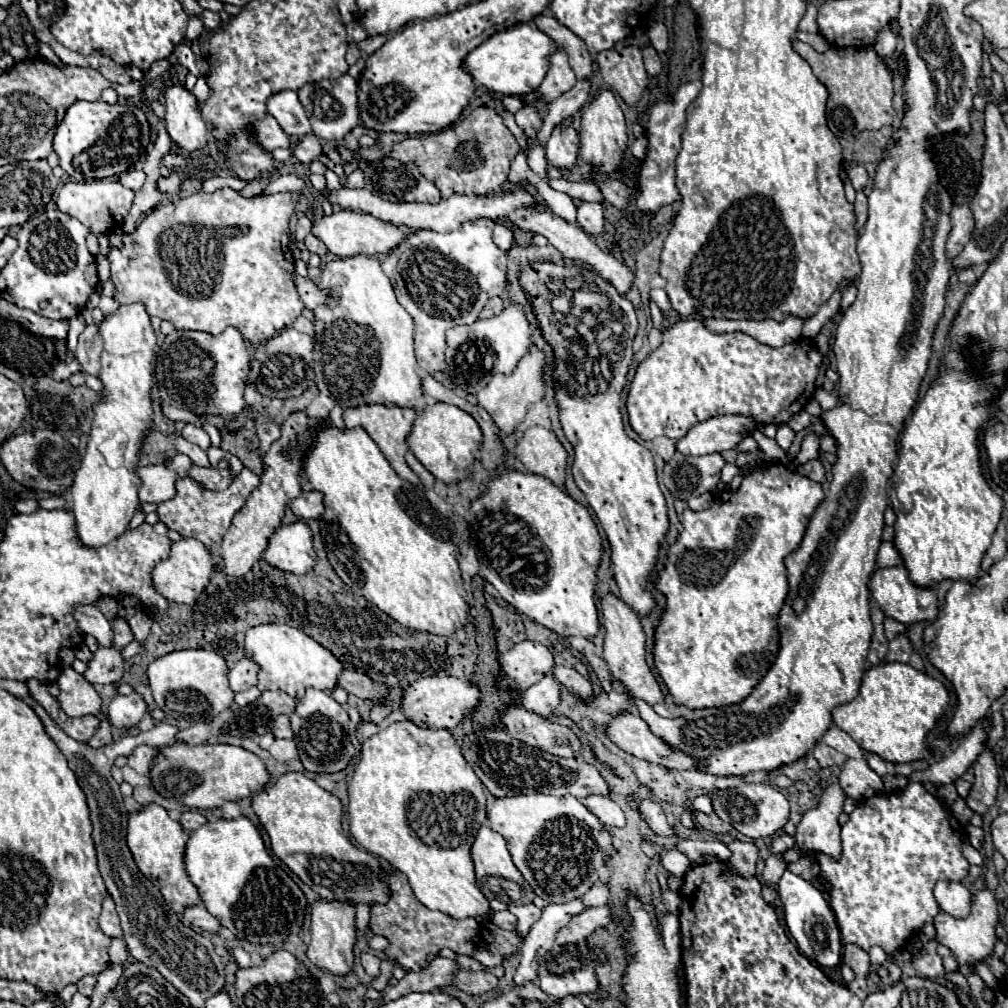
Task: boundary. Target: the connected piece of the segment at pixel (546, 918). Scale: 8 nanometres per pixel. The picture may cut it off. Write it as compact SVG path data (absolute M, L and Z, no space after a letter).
M579 898L567 902L567 904L549 904L543 908L543 916L531 926L523 948L521 948L521 964L517 968L513 981L515 984L525 982L537 982L537 968L539 960L553 948L555 944L555 932L565 926L575 914L583 912L585 906Z

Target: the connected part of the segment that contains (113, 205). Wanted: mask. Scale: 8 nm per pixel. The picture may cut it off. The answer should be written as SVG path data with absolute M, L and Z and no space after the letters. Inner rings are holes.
M91 180L91 182L67 182L63 184L63 188L57 194L57 208L73 218L77 218L81 224L89 226L93 234L101 234L101 232L113 232L123 224L123 218L127 216L129 208L133 202L133 190L123 188L117 180ZM117 214L117 226L115 224L115 216Z

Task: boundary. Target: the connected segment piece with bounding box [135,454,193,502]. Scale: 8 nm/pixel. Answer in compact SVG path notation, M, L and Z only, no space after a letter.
M175 454L171 466L147 466L137 468L135 474L141 478L141 502L163 502L175 496L175 478L185 476L191 468L191 458L187 454Z

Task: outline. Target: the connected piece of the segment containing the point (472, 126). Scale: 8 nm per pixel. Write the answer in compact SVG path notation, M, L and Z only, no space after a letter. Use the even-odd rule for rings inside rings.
M479 106L465 120L459 120L441 132L411 136L393 144L389 156L401 162L415 162L423 176L439 188L441 198L449 198L451 194L499 192L501 184L507 180L509 164L515 160L519 150L519 144L503 124L501 116L489 106Z

